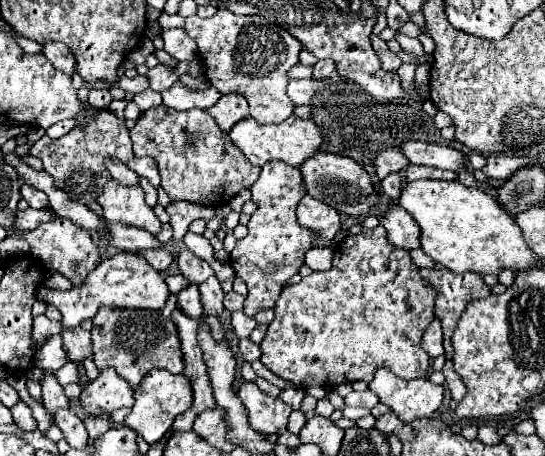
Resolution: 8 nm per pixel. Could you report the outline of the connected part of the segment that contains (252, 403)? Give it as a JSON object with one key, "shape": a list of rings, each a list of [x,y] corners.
{"shape":[[[252,381],[240,383],[238,397],[240,397],[242,405],[248,409],[248,421],[252,425],[252,429],[256,429],[258,433],[264,433],[264,435],[286,431],[288,415],[292,413],[290,405],[286,405],[278,397],[266,395]]]}

